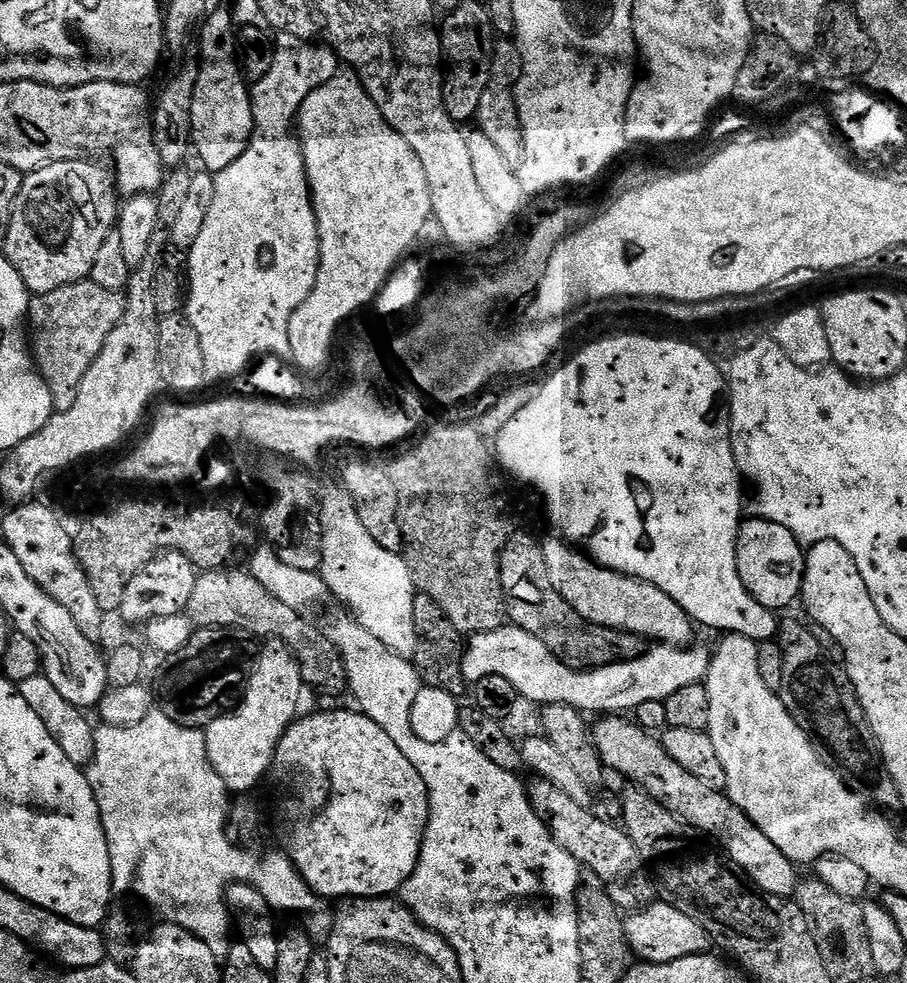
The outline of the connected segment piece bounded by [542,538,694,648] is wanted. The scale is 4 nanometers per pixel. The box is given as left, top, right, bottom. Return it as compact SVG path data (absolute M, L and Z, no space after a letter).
M555 538L552 542L543 543L546 574L562 594L562 598L588 623L606 626L610 630L622 630L630 634L638 634L646 642L669 644L682 648L693 643L691 616L670 598L658 586L621 572L612 572L596 563L587 552L573 546L563 538Z

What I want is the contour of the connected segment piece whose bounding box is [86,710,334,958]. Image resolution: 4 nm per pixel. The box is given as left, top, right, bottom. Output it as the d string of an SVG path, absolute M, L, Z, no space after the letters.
M153 710L149 712L146 718L142 718L142 722L138 722L138 726L119 728L118 726L104 724L95 729L95 734L94 754L92 755L91 762L86 765L86 775L90 786L94 790L94 798L98 802L98 810L100 811L100 821L104 827L106 842L110 846L112 887L117 893L133 892L134 895L141 896L160 915L159 919L161 921L177 924L186 929L186 931L192 932L202 942L206 942L206 946L210 946L210 954L214 954L217 958L227 956L230 947L230 939L228 940L228 916L230 917L230 909L226 903L226 889L232 881L251 884L253 888L257 888L266 898L268 907L272 909L273 913L297 912L298 915L304 916L304 920L302 920L303 927L308 929L313 941L327 941L328 934L332 931L333 909L331 907L328 909L324 905L327 903L316 895L315 890L304 881L302 874L298 874L294 862L290 862L287 856L283 854L260 857L258 853L247 852L244 848L232 848L232 840L228 837L227 832L227 828L230 828L230 793L228 787L222 782L222 778L218 778L214 766L210 766L210 758L206 754L206 742L204 741L204 734L201 729L183 728L178 726L178 722L166 718L163 710Z

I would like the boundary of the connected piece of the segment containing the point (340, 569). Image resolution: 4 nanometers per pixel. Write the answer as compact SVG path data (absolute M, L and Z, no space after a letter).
M351 502L324 504L320 519L324 522L322 562L320 577L326 582L329 593L341 600L343 607L350 610L356 621L378 642L390 646L400 656L412 658L416 652L414 618L417 586L412 581L412 571L403 555L382 550L374 538L370 538L362 518L358 518L356 507Z

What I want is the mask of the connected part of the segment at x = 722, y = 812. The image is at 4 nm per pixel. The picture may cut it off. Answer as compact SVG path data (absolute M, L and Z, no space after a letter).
M608 714L591 725L592 745L600 753L600 761L605 769L625 776L635 787L650 793L666 810L670 810L678 818L682 818L690 826L694 826L709 841L715 842L724 855L729 856L751 880L766 894L791 897L797 891L797 865L748 816L719 788L706 786L706 782L694 778L690 770L682 770L670 754L666 754L663 743L653 733L647 732L639 724L620 714Z

